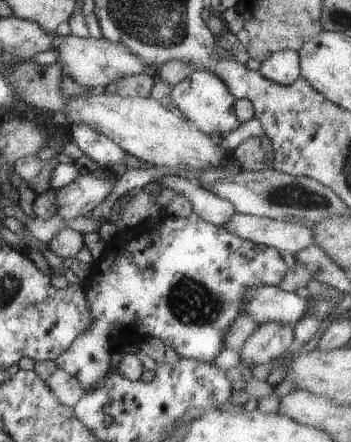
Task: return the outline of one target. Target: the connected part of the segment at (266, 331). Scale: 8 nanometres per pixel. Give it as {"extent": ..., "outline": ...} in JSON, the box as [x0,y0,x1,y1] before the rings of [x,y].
{"extent":[240,321,294,367],"outline":[[[278,321],[258,324],[258,329],[252,332],[241,349],[240,367],[250,365],[273,364],[281,361],[290,352],[294,339],[294,328]]]}

